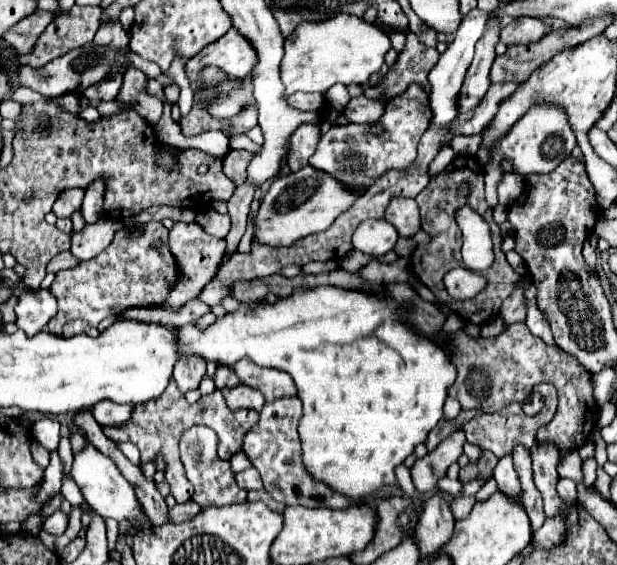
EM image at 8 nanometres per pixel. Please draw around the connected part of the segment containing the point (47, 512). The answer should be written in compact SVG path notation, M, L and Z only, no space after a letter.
M59 493L43 505L42 523L41 523L41 526L40 526L40 531L43 530L43 523L45 521L45 519L48 516L50 516L51 514L53 514L55 511L59 510L63 499L64 499L64 496L61 493Z

